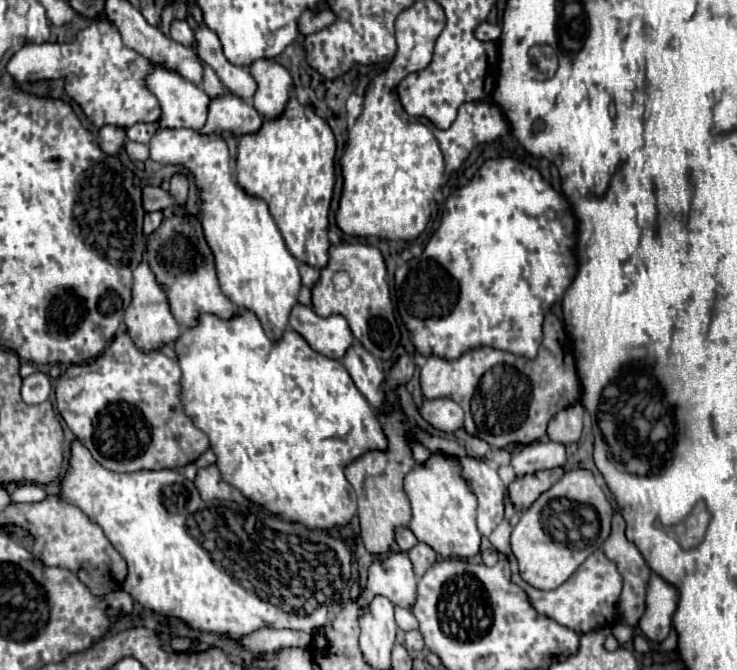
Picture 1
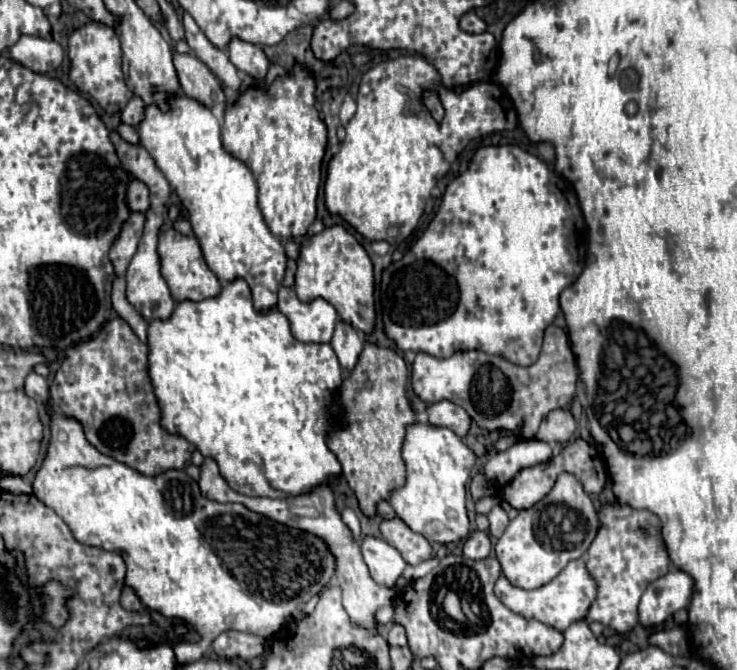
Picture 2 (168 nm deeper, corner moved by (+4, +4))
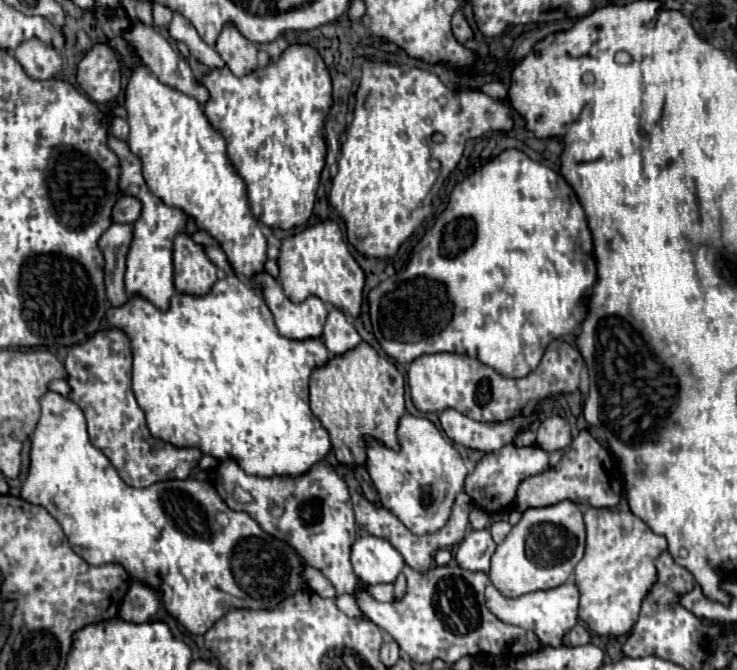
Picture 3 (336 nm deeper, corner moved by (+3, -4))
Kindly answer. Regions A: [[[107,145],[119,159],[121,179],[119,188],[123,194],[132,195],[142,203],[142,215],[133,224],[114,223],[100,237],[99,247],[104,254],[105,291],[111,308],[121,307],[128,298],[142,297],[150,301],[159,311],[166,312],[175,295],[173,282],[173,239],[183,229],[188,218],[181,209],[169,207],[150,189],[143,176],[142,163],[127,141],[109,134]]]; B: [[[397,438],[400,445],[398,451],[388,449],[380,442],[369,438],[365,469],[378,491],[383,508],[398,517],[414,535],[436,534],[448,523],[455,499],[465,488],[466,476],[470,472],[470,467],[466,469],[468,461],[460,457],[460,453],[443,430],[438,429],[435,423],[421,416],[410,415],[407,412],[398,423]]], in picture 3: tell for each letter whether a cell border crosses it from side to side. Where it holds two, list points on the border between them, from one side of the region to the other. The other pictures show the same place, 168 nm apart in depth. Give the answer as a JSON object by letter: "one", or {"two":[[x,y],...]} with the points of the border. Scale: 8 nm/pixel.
{"A":{"two":[[133,224],[133,238],[125,258],[124,290],[128,297]]},"B":"one"}

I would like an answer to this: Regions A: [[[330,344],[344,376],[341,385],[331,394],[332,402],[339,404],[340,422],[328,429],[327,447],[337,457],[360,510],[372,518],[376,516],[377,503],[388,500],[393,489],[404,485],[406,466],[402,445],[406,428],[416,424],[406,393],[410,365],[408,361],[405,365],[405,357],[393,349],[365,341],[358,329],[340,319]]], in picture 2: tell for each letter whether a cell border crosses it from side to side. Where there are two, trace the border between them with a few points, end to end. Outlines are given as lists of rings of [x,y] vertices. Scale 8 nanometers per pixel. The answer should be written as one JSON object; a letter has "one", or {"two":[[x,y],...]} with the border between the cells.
{"A":{"two":[[365,341],[362,344],[362,349],[358,354],[354,367],[344,374]]}}

